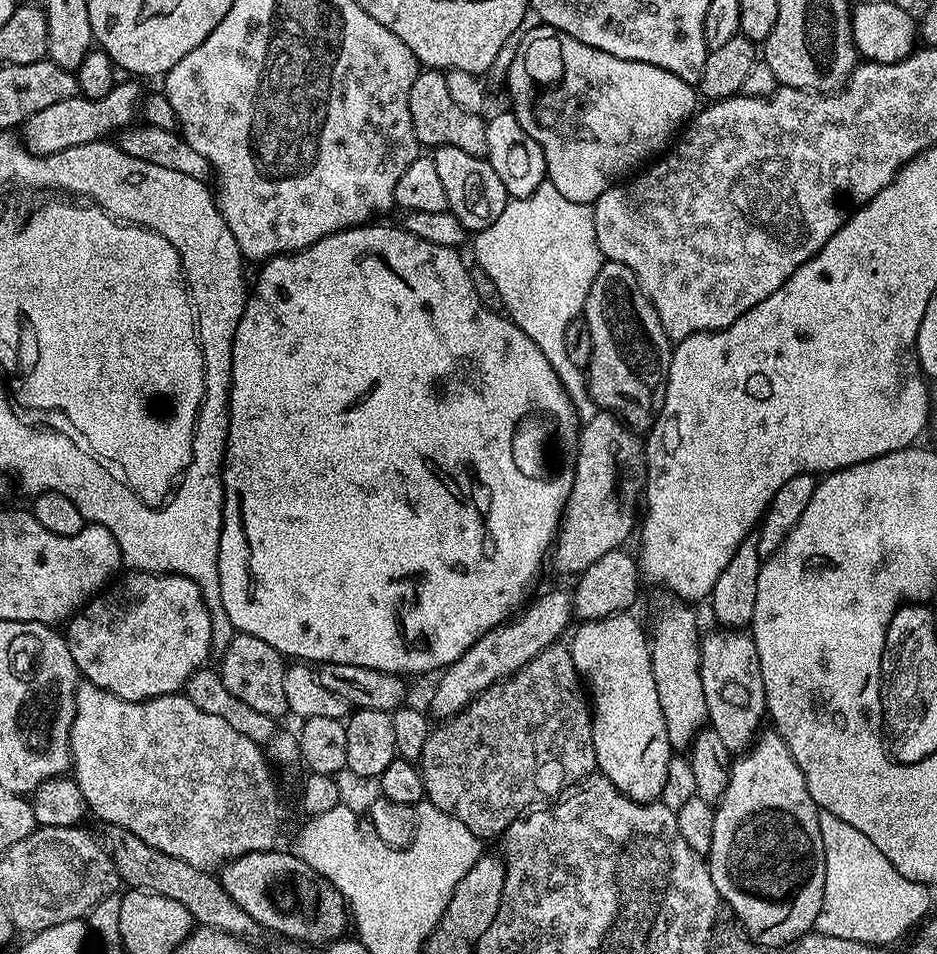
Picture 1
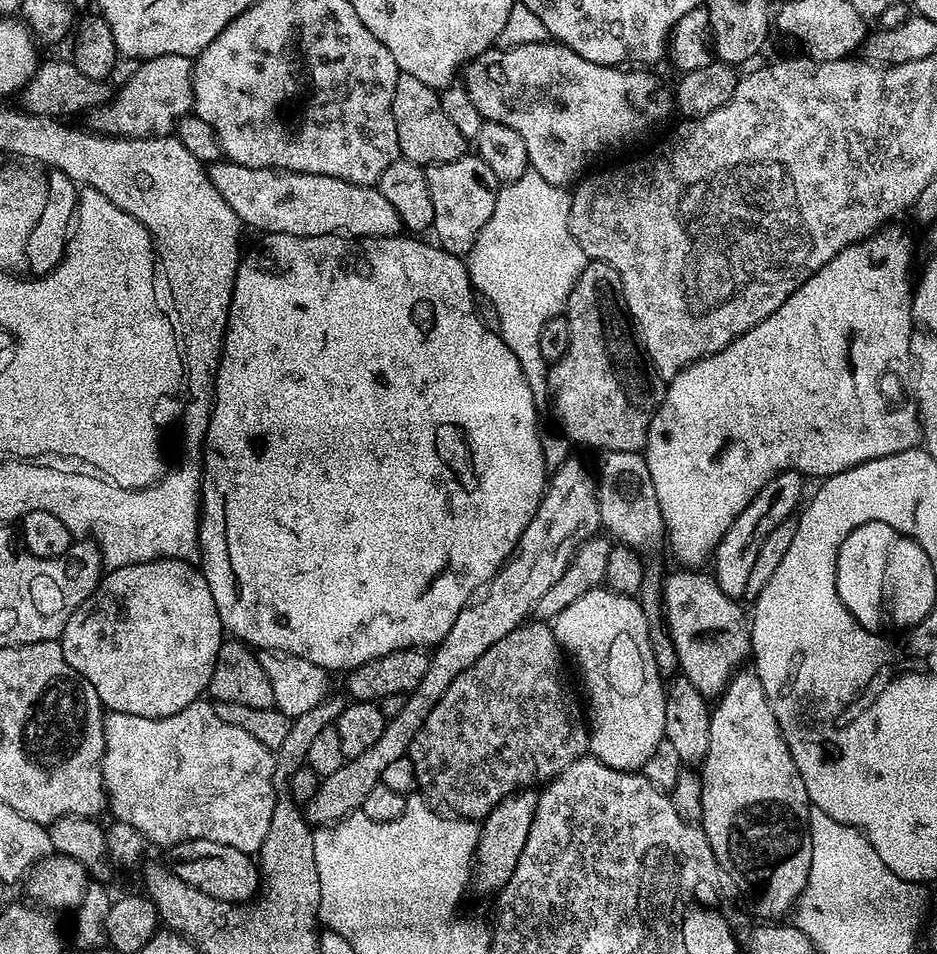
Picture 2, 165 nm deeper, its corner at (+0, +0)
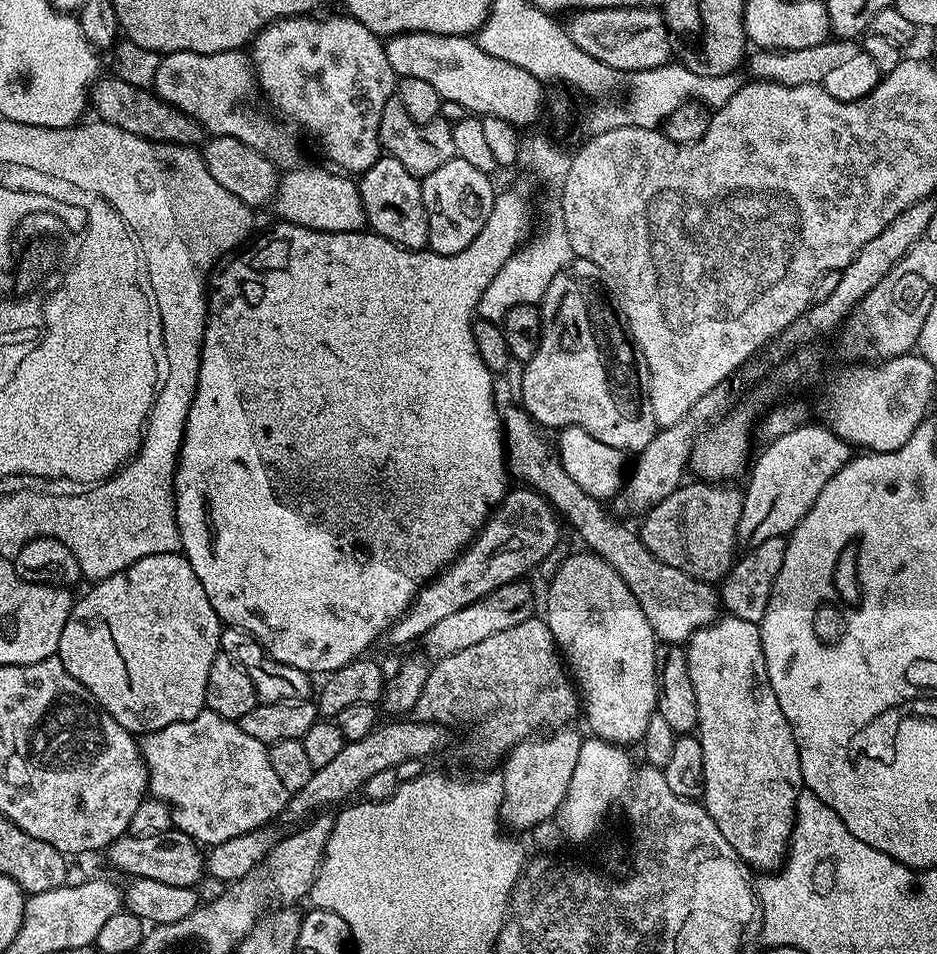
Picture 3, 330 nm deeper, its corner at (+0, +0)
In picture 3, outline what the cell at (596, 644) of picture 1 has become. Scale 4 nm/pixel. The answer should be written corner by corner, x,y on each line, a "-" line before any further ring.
580,550
577,556
568,556
561,562
548,588
546,619
556,639
559,655
578,689
582,716
592,727
591,735
621,746
629,746
635,740
636,743
643,741
646,726
650,726
650,718
656,715
658,641
656,631
650,626
646,614
642,614
642,606
638,606
626,582
622,582
620,575
604,561
603,556

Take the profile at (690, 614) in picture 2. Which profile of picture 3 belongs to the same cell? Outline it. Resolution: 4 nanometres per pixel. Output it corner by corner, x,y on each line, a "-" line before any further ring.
523,407
503,409
502,444
506,452
508,448
509,470
520,479
517,481
521,485
545,496
548,503
556,509
561,517
567,520
568,516
569,522
580,531
580,536
584,539
583,547
591,550
597,556
603,556
604,561
620,575
622,582
626,582
626,586
634,594
638,606
642,606
642,614
646,614
650,626
656,631
657,641
680,646
687,642
699,628
705,628
707,624
714,623
722,612
722,603
717,589
707,580
695,580
690,574
682,574
680,568
666,566
666,562
662,562
657,556
650,554
650,550
641,542
639,535
633,529
631,532
626,525
611,520
607,510
604,509
607,507
590,494
586,494
586,490
582,490
582,486
578,486
578,482
574,482
574,478
570,478
570,474
566,474
559,455
553,449
552,452
548,449
543,435
545,436
545,433
540,425
532,419
529,412
524,411

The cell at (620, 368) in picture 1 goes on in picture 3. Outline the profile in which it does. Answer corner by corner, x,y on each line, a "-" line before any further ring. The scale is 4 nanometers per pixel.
579,258
573,259
572,263
562,269
550,282
544,299
538,305
540,309
540,345
534,358
530,358
523,365
522,377
518,382
520,396
524,399
522,407
524,411
532,415
532,419
540,425
541,429
581,428
586,430
586,434
594,434
594,438
598,438
598,442
606,442
606,446
614,446
625,454
639,454
646,446
650,446
650,442
656,437
658,431
658,425
654,418
654,406
650,402
650,394
648,393
648,367
644,361
644,356
640,353
640,348
632,339
632,333
628,331
628,321
618,311
613,297
612,300
608,297
604,284
606,285
606,280
600,268
594,266
594,262

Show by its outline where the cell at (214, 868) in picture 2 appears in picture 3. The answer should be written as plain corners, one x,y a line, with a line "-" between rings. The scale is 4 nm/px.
169,830
163,836
142,838
125,834
118,837
106,849
108,860
120,872
129,872
127,875
142,880
166,882
166,886
186,886
196,888
200,879
206,876
206,856
198,850
195,840
184,832

